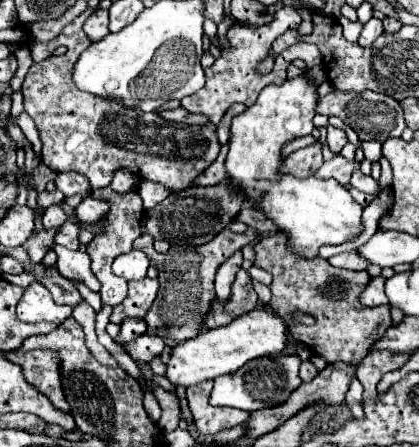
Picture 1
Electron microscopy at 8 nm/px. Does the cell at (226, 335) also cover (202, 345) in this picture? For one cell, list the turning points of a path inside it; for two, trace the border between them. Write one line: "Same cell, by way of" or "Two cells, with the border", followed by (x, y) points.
Same cell, by way of (213, 337)

